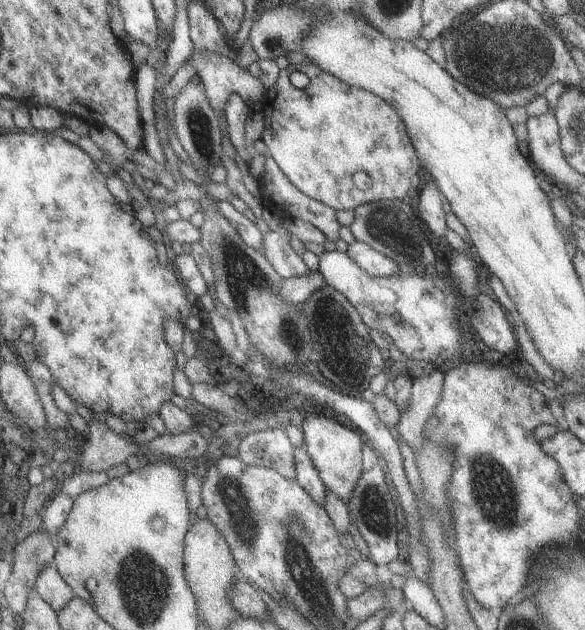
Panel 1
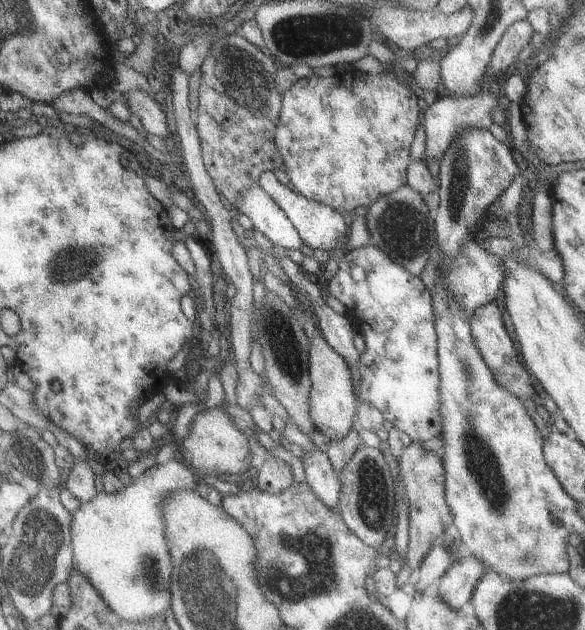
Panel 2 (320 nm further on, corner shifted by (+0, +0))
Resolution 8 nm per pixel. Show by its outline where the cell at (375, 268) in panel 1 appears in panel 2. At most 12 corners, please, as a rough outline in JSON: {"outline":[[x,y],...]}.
{"outline":[[375,245],[326,291],[367,343],[358,400],[439,436],[432,298]]}

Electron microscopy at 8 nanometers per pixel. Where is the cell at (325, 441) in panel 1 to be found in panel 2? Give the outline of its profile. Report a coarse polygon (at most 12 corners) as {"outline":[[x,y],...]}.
{"outline":[[322,337],[308,344],[308,415],[343,440],[355,425],[350,366]]}

